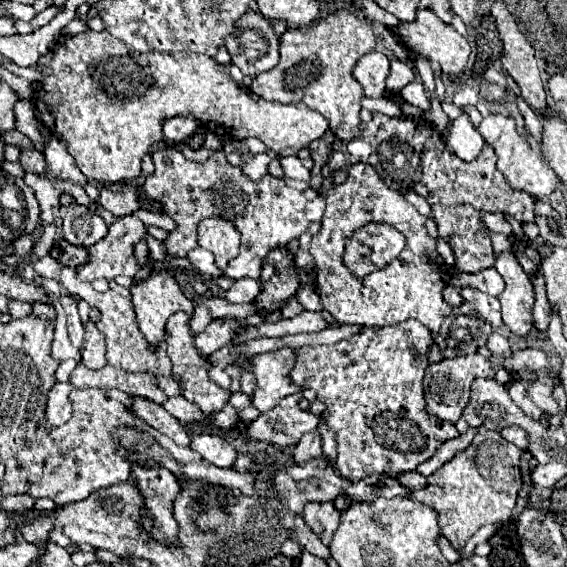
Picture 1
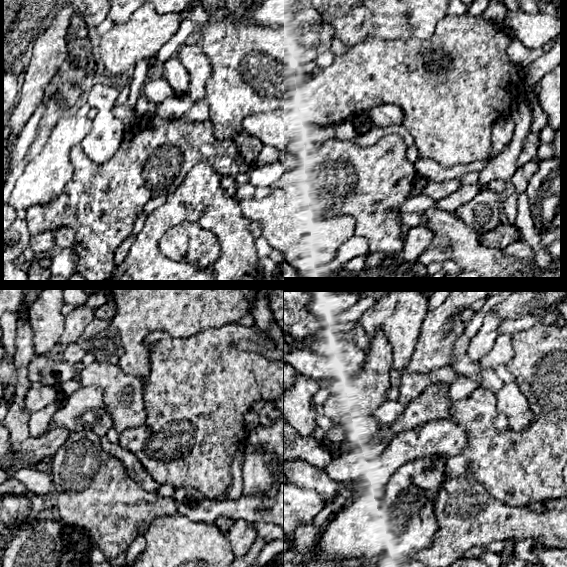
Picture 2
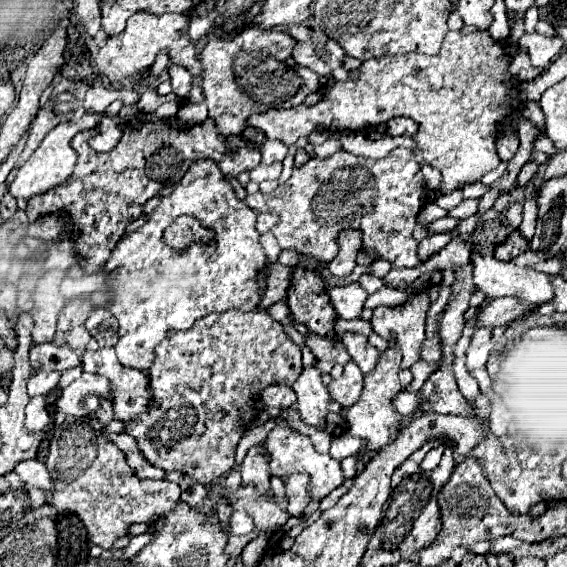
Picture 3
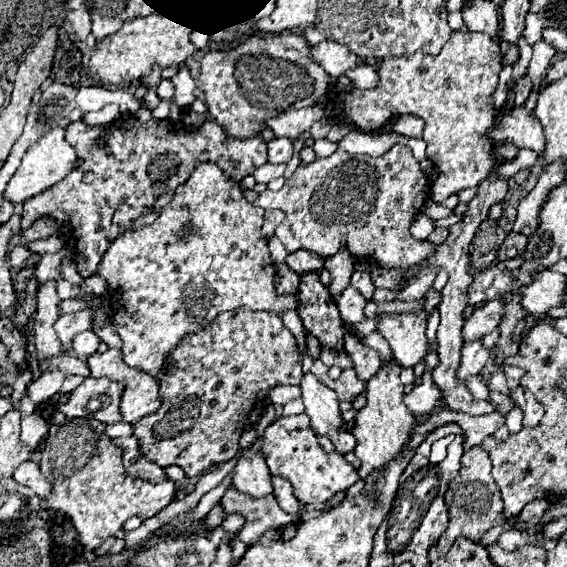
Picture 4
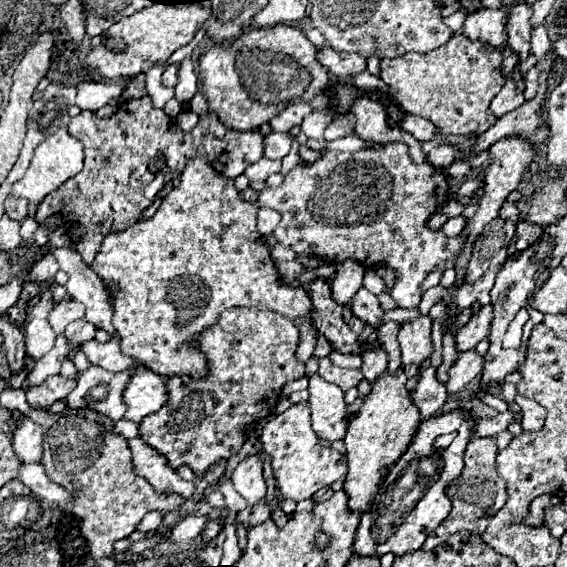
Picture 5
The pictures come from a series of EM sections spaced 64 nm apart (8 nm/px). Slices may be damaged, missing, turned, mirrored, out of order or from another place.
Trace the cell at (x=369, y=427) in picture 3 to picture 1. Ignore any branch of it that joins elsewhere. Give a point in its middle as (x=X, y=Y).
(x=195, y=387)

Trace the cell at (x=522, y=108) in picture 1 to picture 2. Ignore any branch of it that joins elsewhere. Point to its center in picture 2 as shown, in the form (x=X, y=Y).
(x=29, y=133)

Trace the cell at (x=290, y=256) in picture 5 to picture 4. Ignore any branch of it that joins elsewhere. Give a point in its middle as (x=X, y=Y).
(x=279, y=255)

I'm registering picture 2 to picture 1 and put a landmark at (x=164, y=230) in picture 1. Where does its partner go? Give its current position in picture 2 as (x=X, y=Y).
(x=392, y=220)

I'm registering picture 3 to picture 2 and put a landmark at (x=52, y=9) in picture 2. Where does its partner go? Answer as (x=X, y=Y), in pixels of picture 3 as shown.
(x=51, y=17)

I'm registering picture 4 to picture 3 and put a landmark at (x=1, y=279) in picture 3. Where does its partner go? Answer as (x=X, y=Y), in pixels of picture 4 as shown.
(x=0, y=286)

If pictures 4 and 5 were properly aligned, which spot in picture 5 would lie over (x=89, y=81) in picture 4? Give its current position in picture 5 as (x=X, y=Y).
(x=87, y=77)

